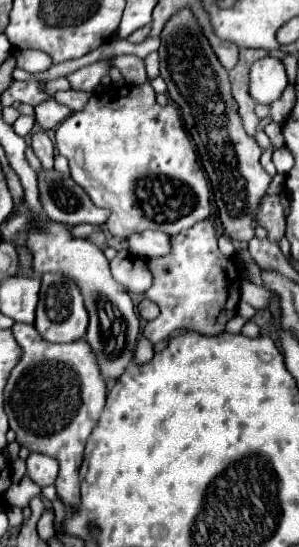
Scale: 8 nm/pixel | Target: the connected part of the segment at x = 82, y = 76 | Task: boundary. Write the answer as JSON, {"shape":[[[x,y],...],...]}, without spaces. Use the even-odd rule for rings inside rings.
{"shape":[[[103,59],[103,61],[97,61],[93,65],[87,65],[87,67],[79,69],[79,71],[75,71],[75,73],[67,75],[67,79],[69,79],[69,83],[71,83],[73,89],[93,91],[99,85],[99,81],[109,75],[111,67],[113,67],[111,59]]]}

